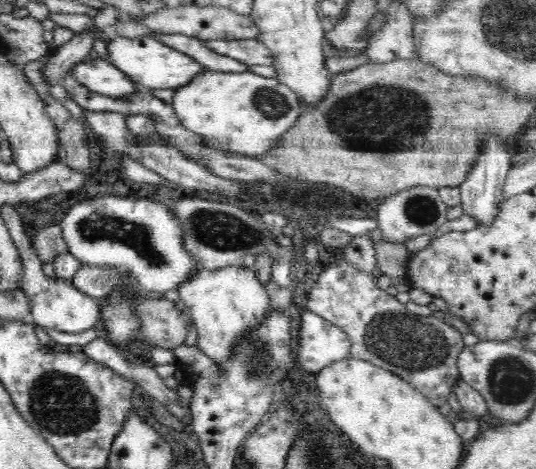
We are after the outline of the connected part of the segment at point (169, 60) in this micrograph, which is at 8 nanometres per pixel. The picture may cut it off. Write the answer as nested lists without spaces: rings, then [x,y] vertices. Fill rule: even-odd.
[[[116,35],[107,44],[109,62],[116,68],[123,70],[128,78],[139,84],[142,89],[151,90],[156,88],[177,89],[191,83],[199,75],[207,72],[207,66],[202,66],[194,57],[188,56],[170,48],[170,46],[152,37],[120,37]]]

